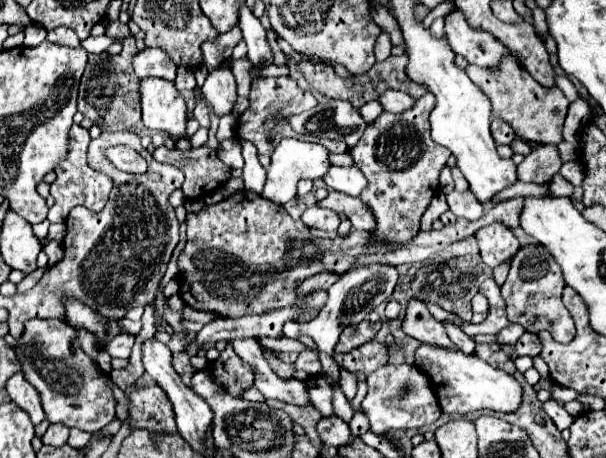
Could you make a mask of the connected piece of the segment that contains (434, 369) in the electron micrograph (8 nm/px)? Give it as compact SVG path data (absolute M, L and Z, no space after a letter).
M420 343L420 347L414 351L414 365L430 379L440 409L448 415L456 415L456 413L466 415L482 409L512 413L520 405L522 399L520 383L508 373L488 365L478 355L464 355L460 349Z

